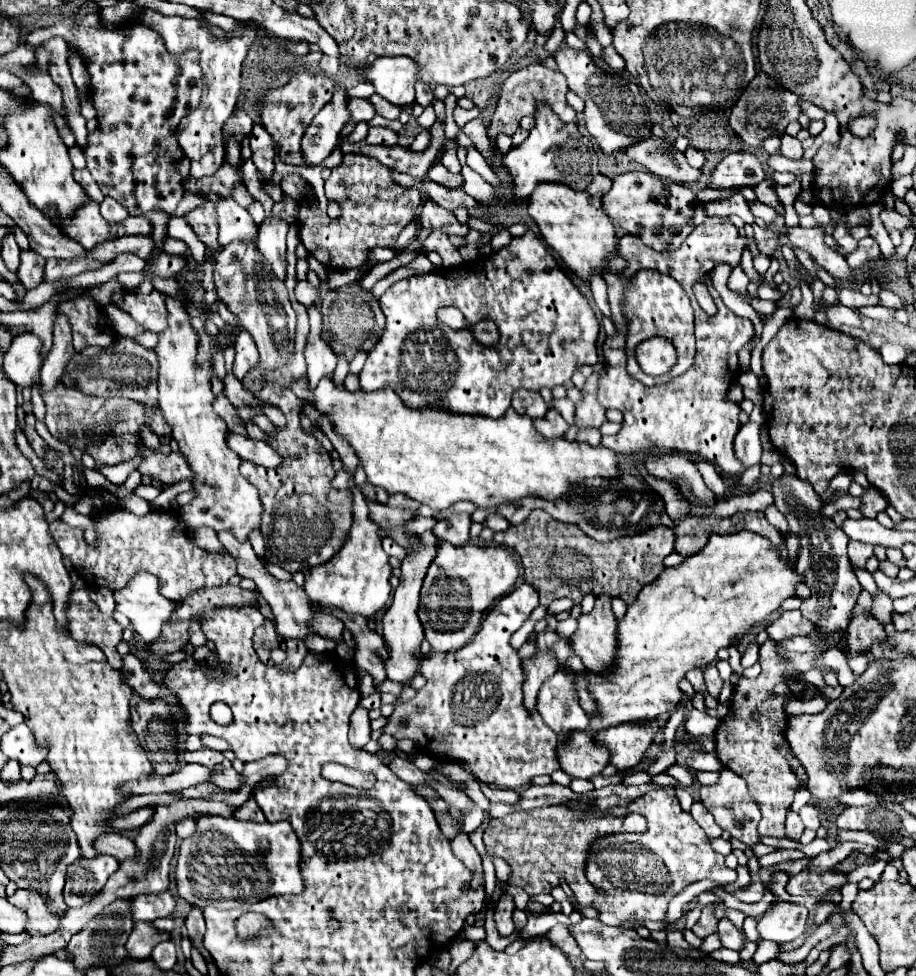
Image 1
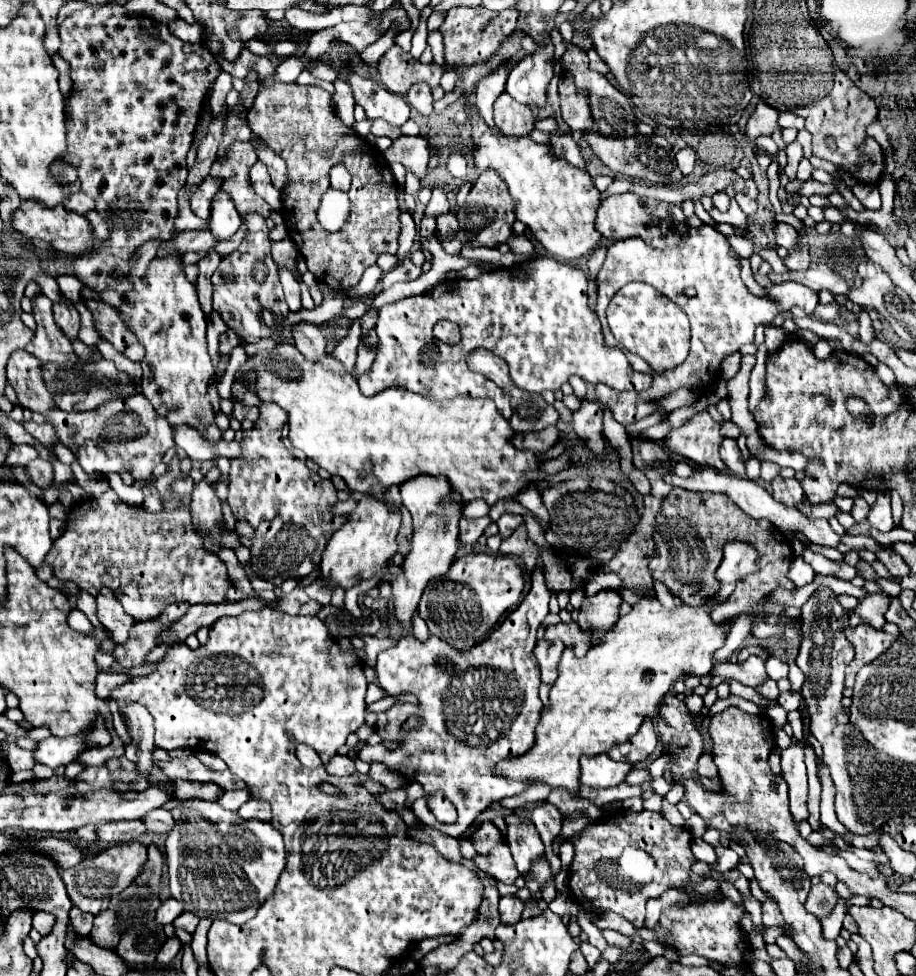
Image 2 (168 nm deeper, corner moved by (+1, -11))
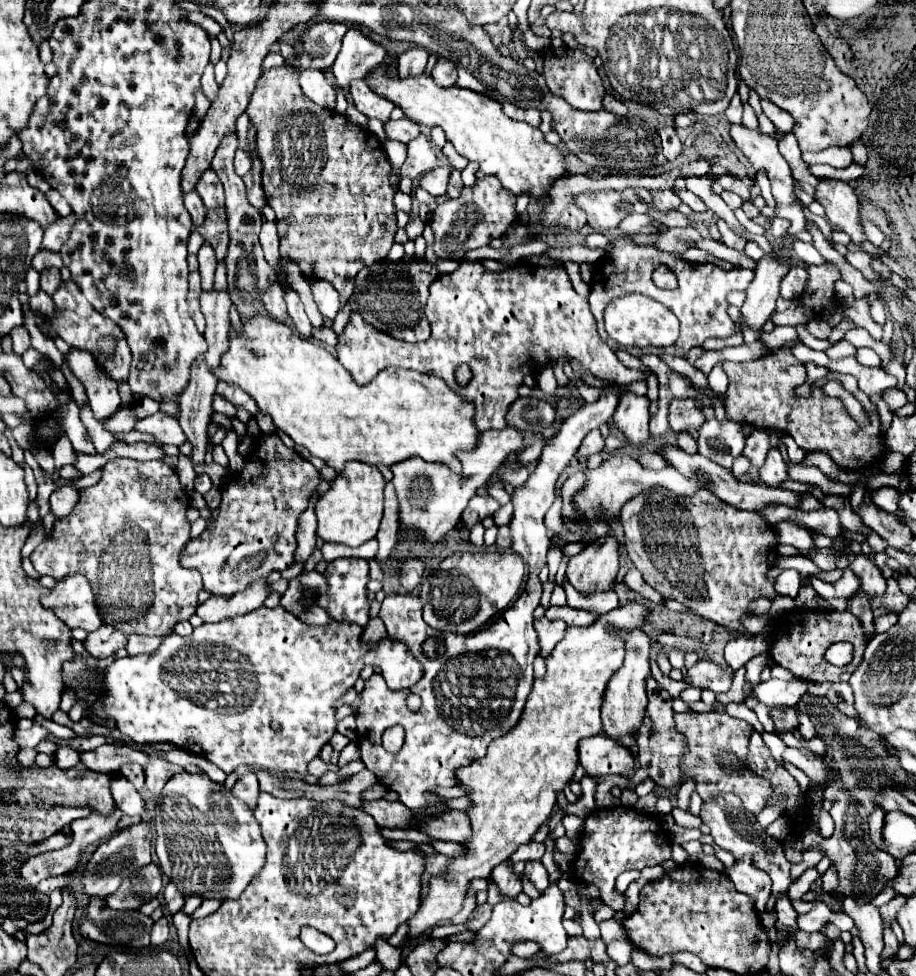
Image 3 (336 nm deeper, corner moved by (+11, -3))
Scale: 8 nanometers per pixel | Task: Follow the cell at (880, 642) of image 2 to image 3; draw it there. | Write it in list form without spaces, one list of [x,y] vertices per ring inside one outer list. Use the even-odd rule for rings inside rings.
[[[819,611],[819,613],[793,613],[791,619],[787,617],[787,627],[777,631],[777,639],[773,643],[773,647],[769,649],[771,657],[785,669],[789,669],[795,677],[799,679],[807,679],[807,681],[831,681],[837,683],[841,681],[843,673],[851,673],[857,667],[857,661],[861,661],[861,653],[867,645],[867,637],[863,633],[861,621],[853,615],[853,613],[837,613],[837,611]],[[835,641],[851,641],[855,651],[853,651],[853,661],[845,667],[835,667],[829,665],[821,659],[821,655],[825,653],[827,645],[835,643]]]

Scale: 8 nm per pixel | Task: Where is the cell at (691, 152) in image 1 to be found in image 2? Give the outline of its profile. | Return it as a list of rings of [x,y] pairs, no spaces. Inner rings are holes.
[[[689,145],[683,147],[683,149],[675,155],[675,159],[677,159],[677,165],[679,165],[679,169],[681,169],[683,175],[689,175],[689,173],[693,171],[693,165],[695,165],[695,151],[693,151]]]

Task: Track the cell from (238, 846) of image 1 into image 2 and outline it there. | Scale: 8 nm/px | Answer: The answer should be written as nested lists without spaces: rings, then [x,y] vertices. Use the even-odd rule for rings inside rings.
[[[217,801],[213,813],[199,811],[199,819],[179,819],[165,839],[165,863],[171,881],[171,895],[197,917],[223,919],[243,925],[255,917],[259,905],[273,895],[285,867],[283,837],[269,823],[243,819],[223,809]]]

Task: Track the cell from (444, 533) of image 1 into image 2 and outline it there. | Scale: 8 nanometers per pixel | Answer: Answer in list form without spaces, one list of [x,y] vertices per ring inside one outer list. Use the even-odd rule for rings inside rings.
[[[463,517],[461,523],[459,523],[459,541],[461,543],[477,543],[477,539],[483,535],[485,527],[491,523],[489,517],[481,517],[481,519],[469,519],[469,517]]]

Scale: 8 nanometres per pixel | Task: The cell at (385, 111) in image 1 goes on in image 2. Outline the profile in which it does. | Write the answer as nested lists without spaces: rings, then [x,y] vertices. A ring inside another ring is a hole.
[[[401,136],[382,153],[387,163],[400,162],[407,171],[416,175],[420,181],[427,174],[429,150],[425,140],[419,136]]]

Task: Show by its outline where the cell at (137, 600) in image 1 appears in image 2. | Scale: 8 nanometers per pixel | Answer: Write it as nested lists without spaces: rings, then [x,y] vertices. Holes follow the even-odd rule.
[[[103,587],[95,595],[95,601],[97,601],[97,619],[101,621],[101,625],[107,629],[107,633],[111,633],[111,639],[115,643],[125,643],[135,619],[123,611],[121,603],[107,587]]]

